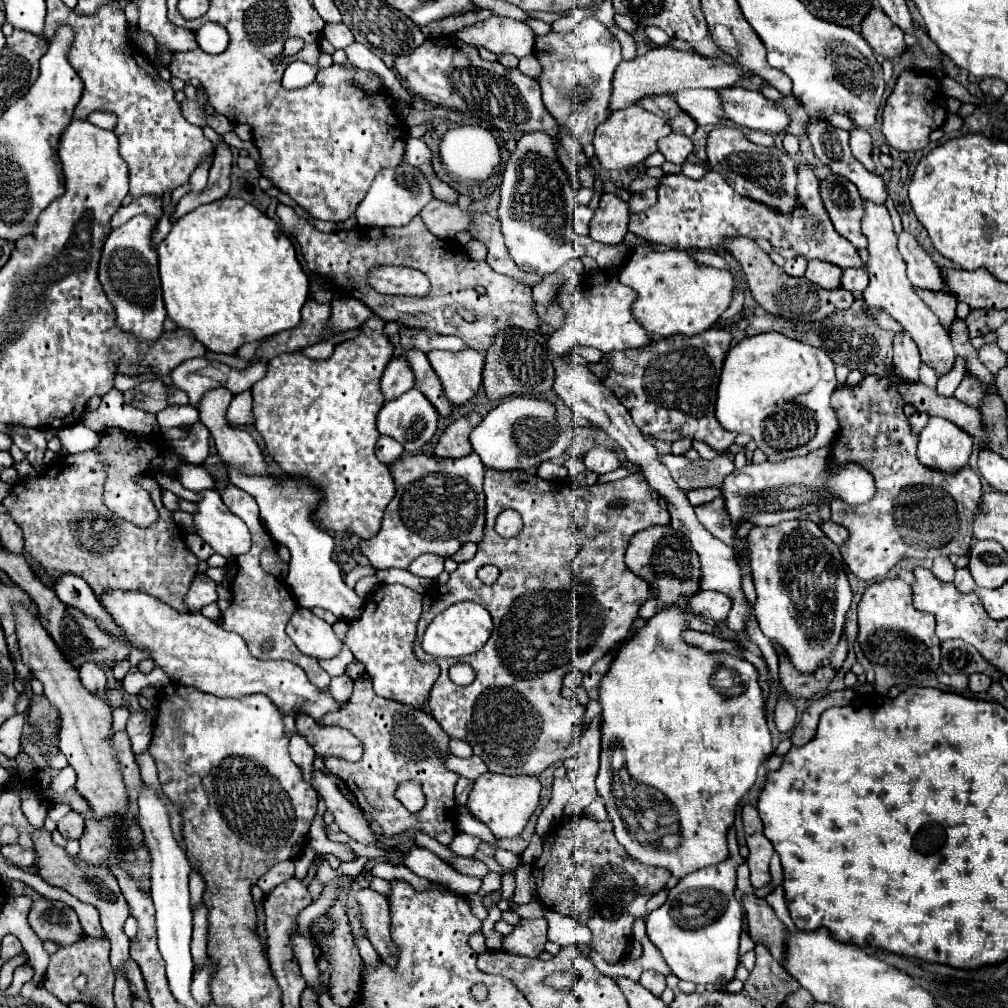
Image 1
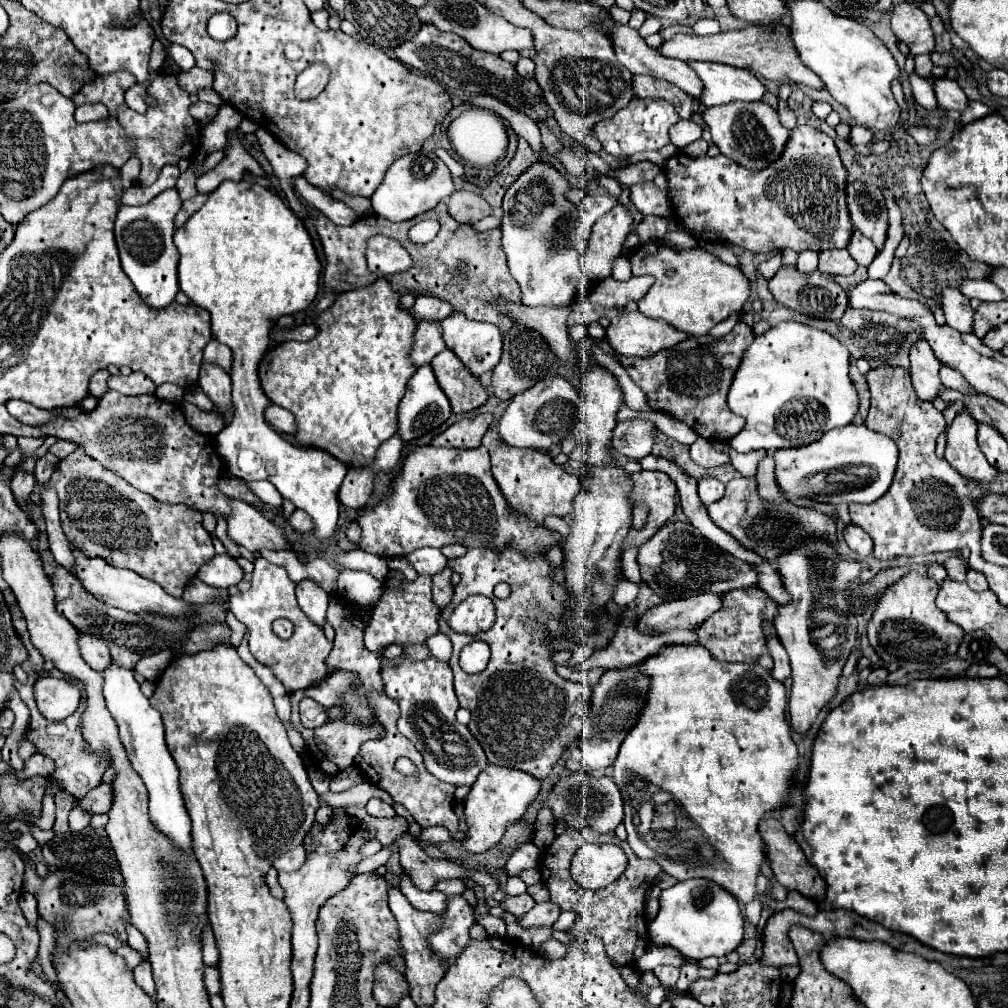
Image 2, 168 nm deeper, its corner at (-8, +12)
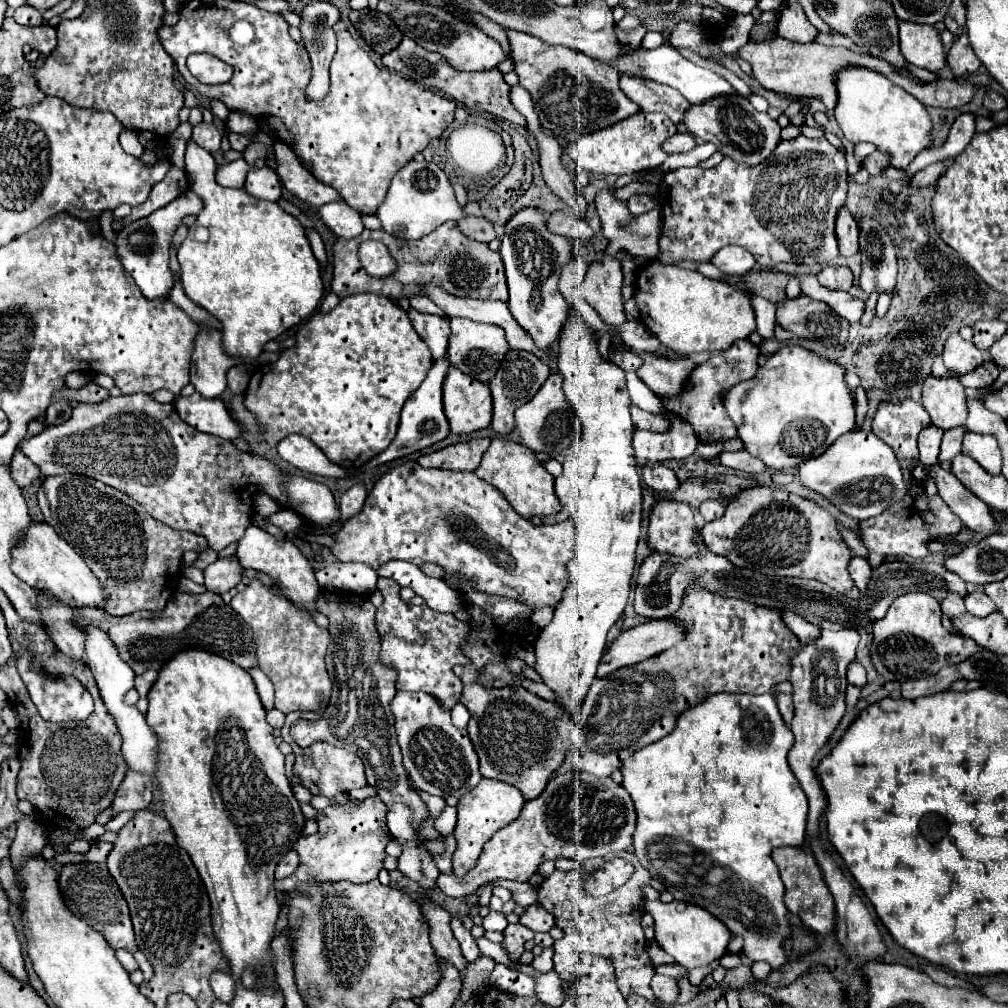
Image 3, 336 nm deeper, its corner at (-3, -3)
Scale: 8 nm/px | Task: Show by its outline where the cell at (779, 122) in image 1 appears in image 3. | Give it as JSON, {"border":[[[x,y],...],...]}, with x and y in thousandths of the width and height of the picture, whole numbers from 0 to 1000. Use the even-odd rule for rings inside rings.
{"border":[[[658,44],[658,46],[650,48],[650,50],[624,48],[624,46],[618,46],[618,48],[622,48],[622,52],[626,52],[626,58],[632,60],[632,63],[626,63],[626,67],[636,67],[638,77],[646,77],[650,81],[656,81],[656,83],[662,83],[662,85],[674,89],[686,103],[697,103],[697,101],[703,101],[703,99],[707,99],[711,95],[733,95],[731,89],[727,89],[727,85],[719,77],[713,77],[709,71],[697,69],[697,67],[686,63],[684,60],[676,58],[662,44]]]}

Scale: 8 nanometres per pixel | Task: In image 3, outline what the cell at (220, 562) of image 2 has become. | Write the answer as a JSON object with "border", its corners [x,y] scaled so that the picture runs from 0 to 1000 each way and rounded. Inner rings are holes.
{"border":[[[233,552],[217,554],[203,563],[203,583],[213,589],[223,589],[239,577],[239,562]]]}

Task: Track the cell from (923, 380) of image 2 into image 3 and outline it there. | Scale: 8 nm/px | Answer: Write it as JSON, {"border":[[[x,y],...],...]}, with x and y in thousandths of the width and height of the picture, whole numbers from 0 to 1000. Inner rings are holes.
{"border":[[[922,371],[916,377],[914,401],[922,409],[924,419],[936,427],[957,421],[957,391],[949,375],[928,375]]]}

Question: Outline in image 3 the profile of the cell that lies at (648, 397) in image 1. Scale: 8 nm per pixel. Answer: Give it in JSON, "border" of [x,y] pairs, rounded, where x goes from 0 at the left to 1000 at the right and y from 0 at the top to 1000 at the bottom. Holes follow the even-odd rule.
{"border":[[[731,337],[725,345],[715,349],[715,353],[713,351],[705,353],[701,359],[689,363],[688,369],[682,373],[682,377],[678,381],[678,387],[674,391],[656,395],[658,405],[664,411],[670,411],[678,419],[682,419],[688,425],[688,429],[693,435],[693,438],[697,438],[697,440],[719,438],[719,437],[729,435],[731,433],[731,425],[729,425],[729,421],[725,419],[725,415],[721,413],[721,409],[717,405],[715,389],[719,389],[725,383],[749,373],[749,369],[753,365],[751,363],[751,353],[753,353],[753,345],[749,341],[745,341],[743,337]]]}

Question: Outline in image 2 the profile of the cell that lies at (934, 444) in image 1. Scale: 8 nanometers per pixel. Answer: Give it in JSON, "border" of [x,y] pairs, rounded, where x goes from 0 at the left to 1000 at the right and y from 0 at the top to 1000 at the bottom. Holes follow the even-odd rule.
{"border":[[[954,408],[940,426],[940,441],[938,441],[938,457],[958,475],[966,475],[970,479],[986,477],[992,467],[988,467],[968,439],[968,416]]]}

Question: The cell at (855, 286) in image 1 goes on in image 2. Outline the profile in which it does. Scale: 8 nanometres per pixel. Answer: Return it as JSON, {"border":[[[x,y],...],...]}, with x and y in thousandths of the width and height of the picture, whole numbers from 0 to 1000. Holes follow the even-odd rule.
{"border":[[[851,227],[845,229],[845,239],[841,241],[841,249],[849,257],[849,261],[857,263],[857,265],[861,265],[865,261],[865,257],[869,255],[869,245]]]}

